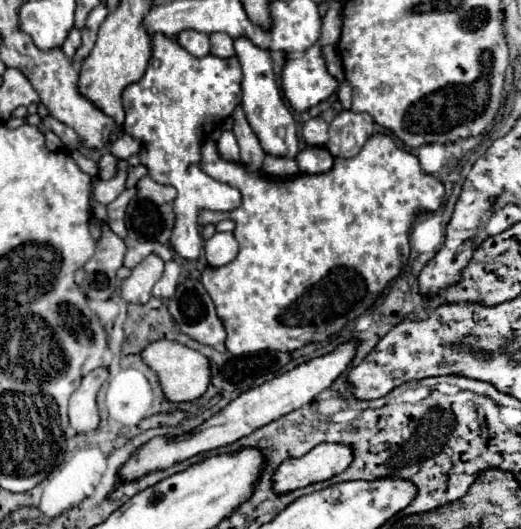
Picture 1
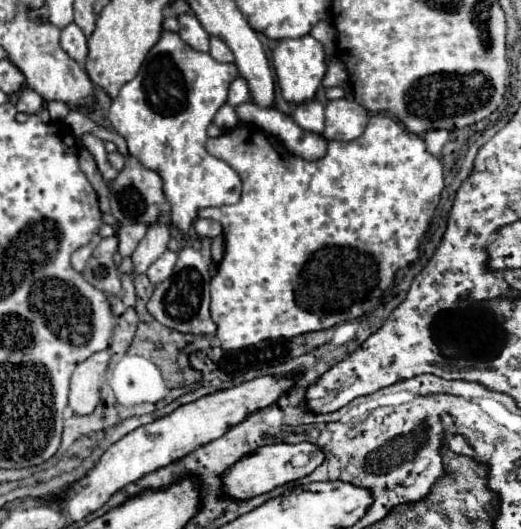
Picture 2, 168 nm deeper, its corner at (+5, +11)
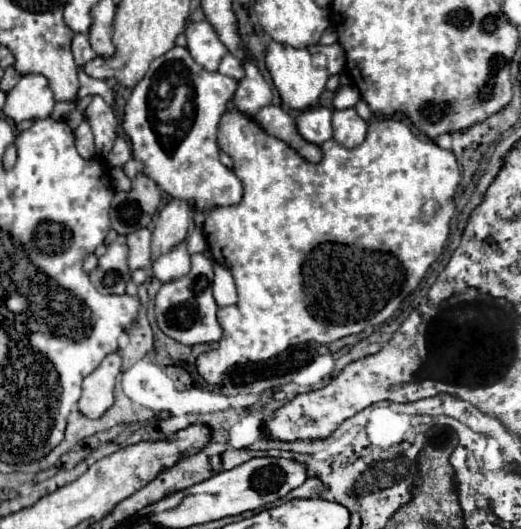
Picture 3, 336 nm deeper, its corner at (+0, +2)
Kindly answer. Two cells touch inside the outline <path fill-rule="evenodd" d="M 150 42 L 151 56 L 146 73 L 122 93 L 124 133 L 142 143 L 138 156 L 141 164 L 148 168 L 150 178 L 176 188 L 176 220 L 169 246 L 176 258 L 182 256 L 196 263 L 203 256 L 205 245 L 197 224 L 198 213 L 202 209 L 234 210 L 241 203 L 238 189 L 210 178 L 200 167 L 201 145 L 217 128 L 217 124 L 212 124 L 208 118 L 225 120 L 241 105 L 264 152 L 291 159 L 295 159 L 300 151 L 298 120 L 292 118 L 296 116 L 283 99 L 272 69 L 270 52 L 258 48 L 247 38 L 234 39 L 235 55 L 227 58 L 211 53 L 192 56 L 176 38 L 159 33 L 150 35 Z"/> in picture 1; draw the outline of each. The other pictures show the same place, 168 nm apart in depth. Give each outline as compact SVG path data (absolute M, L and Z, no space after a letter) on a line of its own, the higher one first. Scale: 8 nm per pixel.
M163 34L150 35L151 56L146 73L140 80L129 84L122 93L124 105L124 133L134 136L142 143L142 151L138 154L141 164L148 168L148 175L155 182L174 186L177 197L174 204L176 220L169 246L173 249L176 258L186 258L197 262L202 257L205 240L200 233L197 218L202 209L212 211L229 211L240 206L241 194L238 189L210 178L200 167L201 145L213 131L217 124L212 124L208 118L220 118L218 121L231 117L234 109L242 102L242 67L236 55L222 58L215 54L206 56L192 56L185 48L178 44L177 39L168 38Z
M245 37L234 39L235 55L237 56L240 66L242 67L242 102L241 108L244 109L246 119L254 130L260 145L265 153L272 156L283 156L284 158L294 158L300 151L301 141L297 135L298 120L291 108L284 101L276 82L273 63L270 52L262 48L258 48Z

